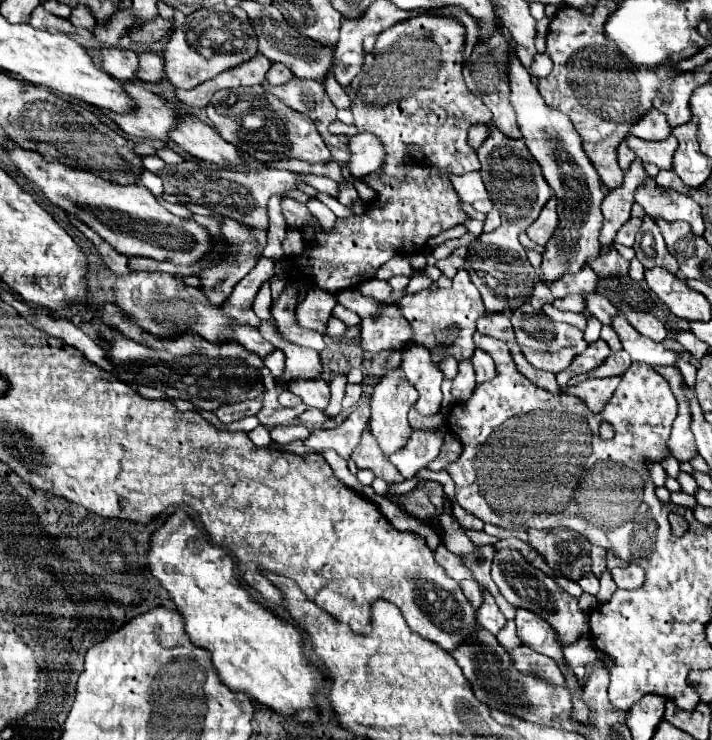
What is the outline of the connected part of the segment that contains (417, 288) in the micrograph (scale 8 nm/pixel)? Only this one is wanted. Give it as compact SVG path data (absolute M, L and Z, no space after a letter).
M420 274L411 277L411 285L408 285L408 292L410 294L420 292L433 285L433 279L426 275Z

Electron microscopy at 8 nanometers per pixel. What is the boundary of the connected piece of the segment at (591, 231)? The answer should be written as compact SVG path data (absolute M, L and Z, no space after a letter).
M509 55L509 83L511 83L511 105L517 113L517 125L523 133L523 141L529 149L529 153L535 157L535 161L541 165L543 177L549 183L549 187L555 193L557 199L557 213L559 213L559 225L551 237L551 241L545 245L543 261L541 261L541 275L539 279L547 285L563 277L565 273L577 273L581 271L589 259L599 257L601 245L599 245L599 225L603 223L603 215L599 213L599 205L607 193L599 185L599 175L595 173L595 167L591 161L587 161L587 155L583 153L579 135L575 133L571 121L567 115L551 109L545 99L539 95L531 73L519 63L517 55Z

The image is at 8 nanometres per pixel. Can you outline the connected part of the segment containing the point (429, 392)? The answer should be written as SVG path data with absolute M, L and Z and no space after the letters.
M403 349L401 369L411 385L419 391L419 401L415 409L421 415L435 415L441 407L441 381L443 373L431 363L431 353L427 349Z

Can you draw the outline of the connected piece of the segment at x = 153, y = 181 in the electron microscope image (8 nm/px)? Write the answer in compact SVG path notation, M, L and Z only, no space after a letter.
M141 169L141 183L147 187L147 189L151 189L151 193L155 193L155 197L161 197L163 195L163 185L161 185L161 181L159 181L159 177L157 175L153 175L151 171L147 171L147 169Z

